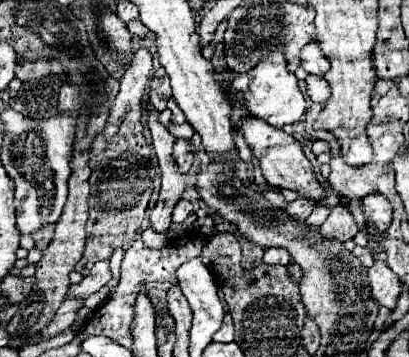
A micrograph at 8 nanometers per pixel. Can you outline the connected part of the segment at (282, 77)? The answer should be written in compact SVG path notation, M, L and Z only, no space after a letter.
M275 45L253 69L249 69L241 77L235 77L233 85L235 85L235 89L233 89L235 93L237 91L243 93L247 113L267 121L273 127L283 127L287 123L299 121L303 117L305 109L307 109L305 97L303 97L303 93L299 89L299 81L287 69L287 61L285 61L285 55L283 55L283 45Z

